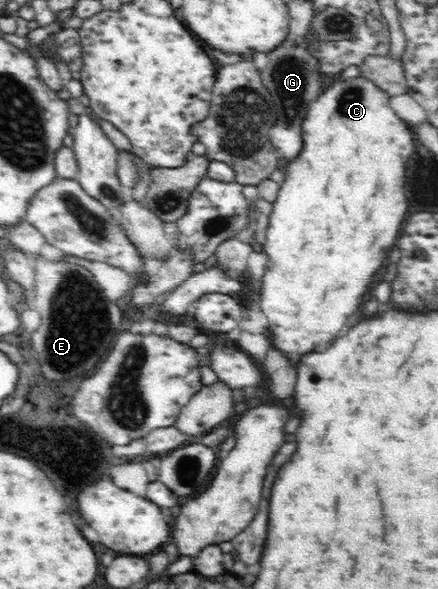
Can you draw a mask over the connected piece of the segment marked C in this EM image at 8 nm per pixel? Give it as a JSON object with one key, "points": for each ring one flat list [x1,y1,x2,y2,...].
{"points":[[357,77,349,81,337,81,333,83,323,95,319,94,317,99,309,106,305,119,301,125,301,138,304,147,297,157,293,157,287,164,287,175,279,183,277,199,272,203,272,211,268,217,268,226,265,232,265,243,261,245,262,251,266,255,265,274,261,277,261,287,259,287,259,309,267,317,267,331,271,338,268,338,272,348,285,354,285,358,297,367,302,355,309,351,315,351,319,345,323,348,323,343,333,339,335,331,343,329,345,321,351,317,351,313,357,311,357,305,361,303,361,297,365,295,367,287,371,285,375,273,381,269,383,259,387,257,389,247,396,243,400,232,403,230,403,221,407,215,407,197,405,197,405,163,409,161,411,151,415,151,415,137,407,123,403,123,393,109,389,107,389,99,384,90,381,90,374,82,367,78]]}

